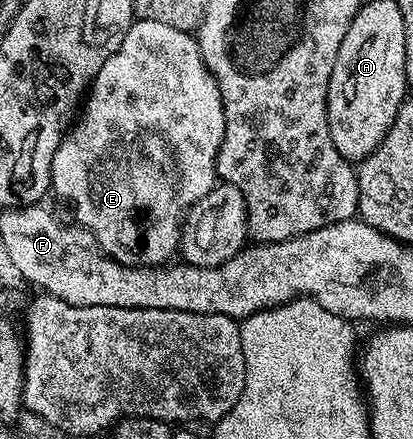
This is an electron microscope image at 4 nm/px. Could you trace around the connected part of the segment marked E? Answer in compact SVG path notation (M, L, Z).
M135 19L128 34L124 34L124 42L120 42L120 50L116 50L116 54L112 54L112 58L108 58L108 62L100 66L100 74L96 74L93 84L88 89L84 107L76 123L67 131L56 150L50 175L53 195L58 195L62 200L70 199L70 204L74 207L74 216L78 219L75 221L81 227L88 229L98 239L99 246L116 262L131 268L157 268L169 265L180 252L182 222L186 213L190 211L193 204L200 202L200 198L204 198L216 186L218 151L222 145L225 129L224 106L218 83L208 70L208 66L204 66L204 58L198 49L197 39L184 30L176 30L176 26L167 26L165 22Z

